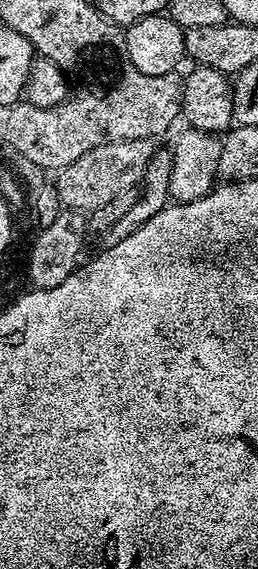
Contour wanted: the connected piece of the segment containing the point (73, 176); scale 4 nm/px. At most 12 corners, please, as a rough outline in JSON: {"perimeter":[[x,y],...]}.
{"perimeter":[[152,140],[94,146],[55,173],[65,209],[91,214],[136,188]]}

